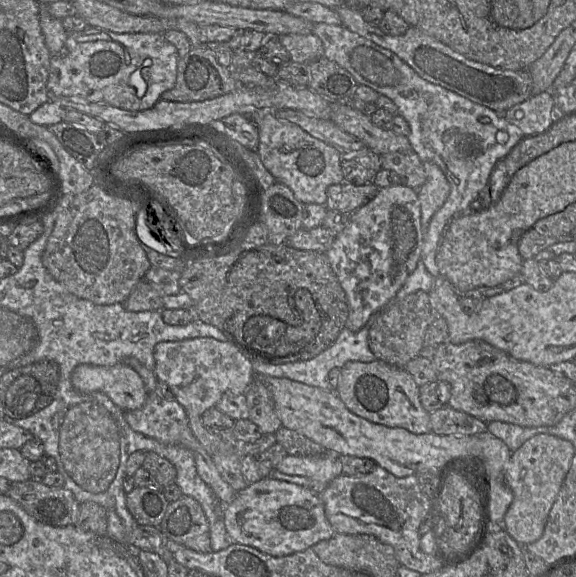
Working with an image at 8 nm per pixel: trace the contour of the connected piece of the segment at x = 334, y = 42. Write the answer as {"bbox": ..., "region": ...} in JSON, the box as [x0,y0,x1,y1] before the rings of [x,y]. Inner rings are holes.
{"bbox":[312,23,525,278],"region":[[[315,23],[312,33],[321,40],[325,58],[347,70],[358,85],[370,87],[394,102],[397,113],[410,127],[407,138],[412,150],[422,162],[436,164],[445,174],[450,193],[430,220],[421,256],[430,274],[434,278],[439,277],[437,247],[446,224],[456,215],[468,211],[471,202],[487,184],[496,164],[525,137],[523,132],[500,113],[424,80],[393,52],[343,25]]]}

